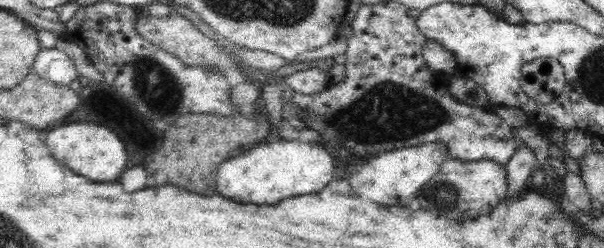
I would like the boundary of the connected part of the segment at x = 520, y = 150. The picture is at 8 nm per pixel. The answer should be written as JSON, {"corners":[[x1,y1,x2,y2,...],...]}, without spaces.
{"corners":[[519,143,506,164,507,180,509,182,508,196,517,196,519,190,525,186,527,178,531,176,531,172,536,168,538,168,538,162,532,148]]}

